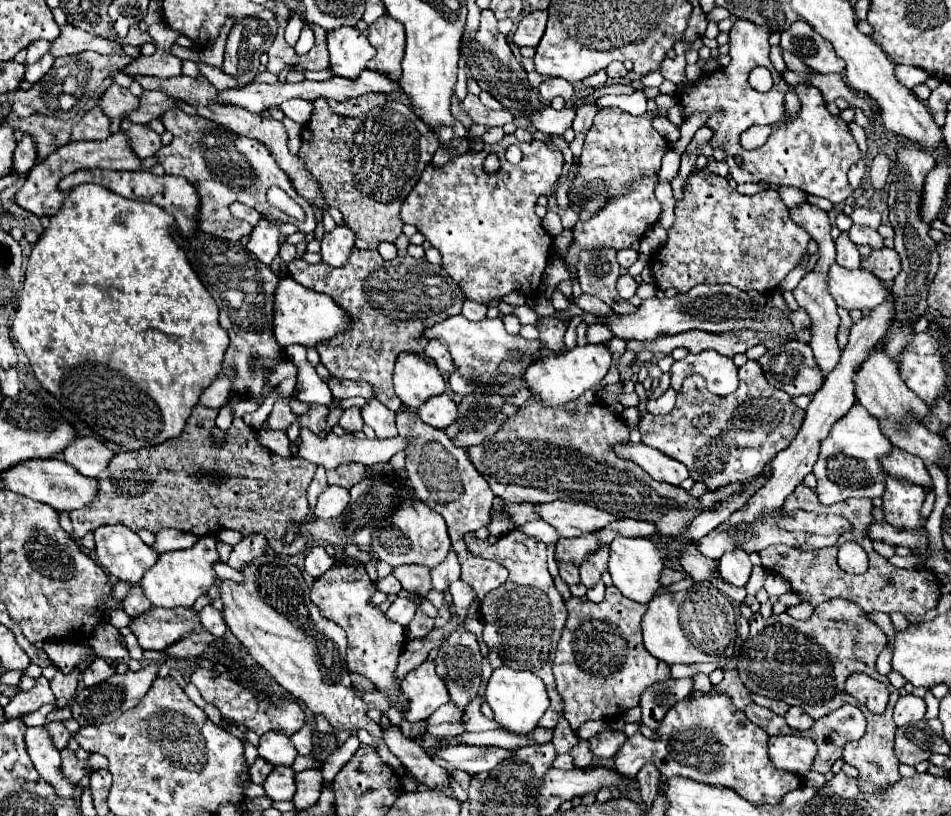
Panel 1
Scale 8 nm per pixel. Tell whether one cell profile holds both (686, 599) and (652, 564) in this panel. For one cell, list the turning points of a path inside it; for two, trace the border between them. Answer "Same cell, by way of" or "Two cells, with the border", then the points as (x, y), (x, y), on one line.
Two cells, with the border (647, 605), (653, 600), (654, 596), (657, 596), (659, 593), (662, 592)

